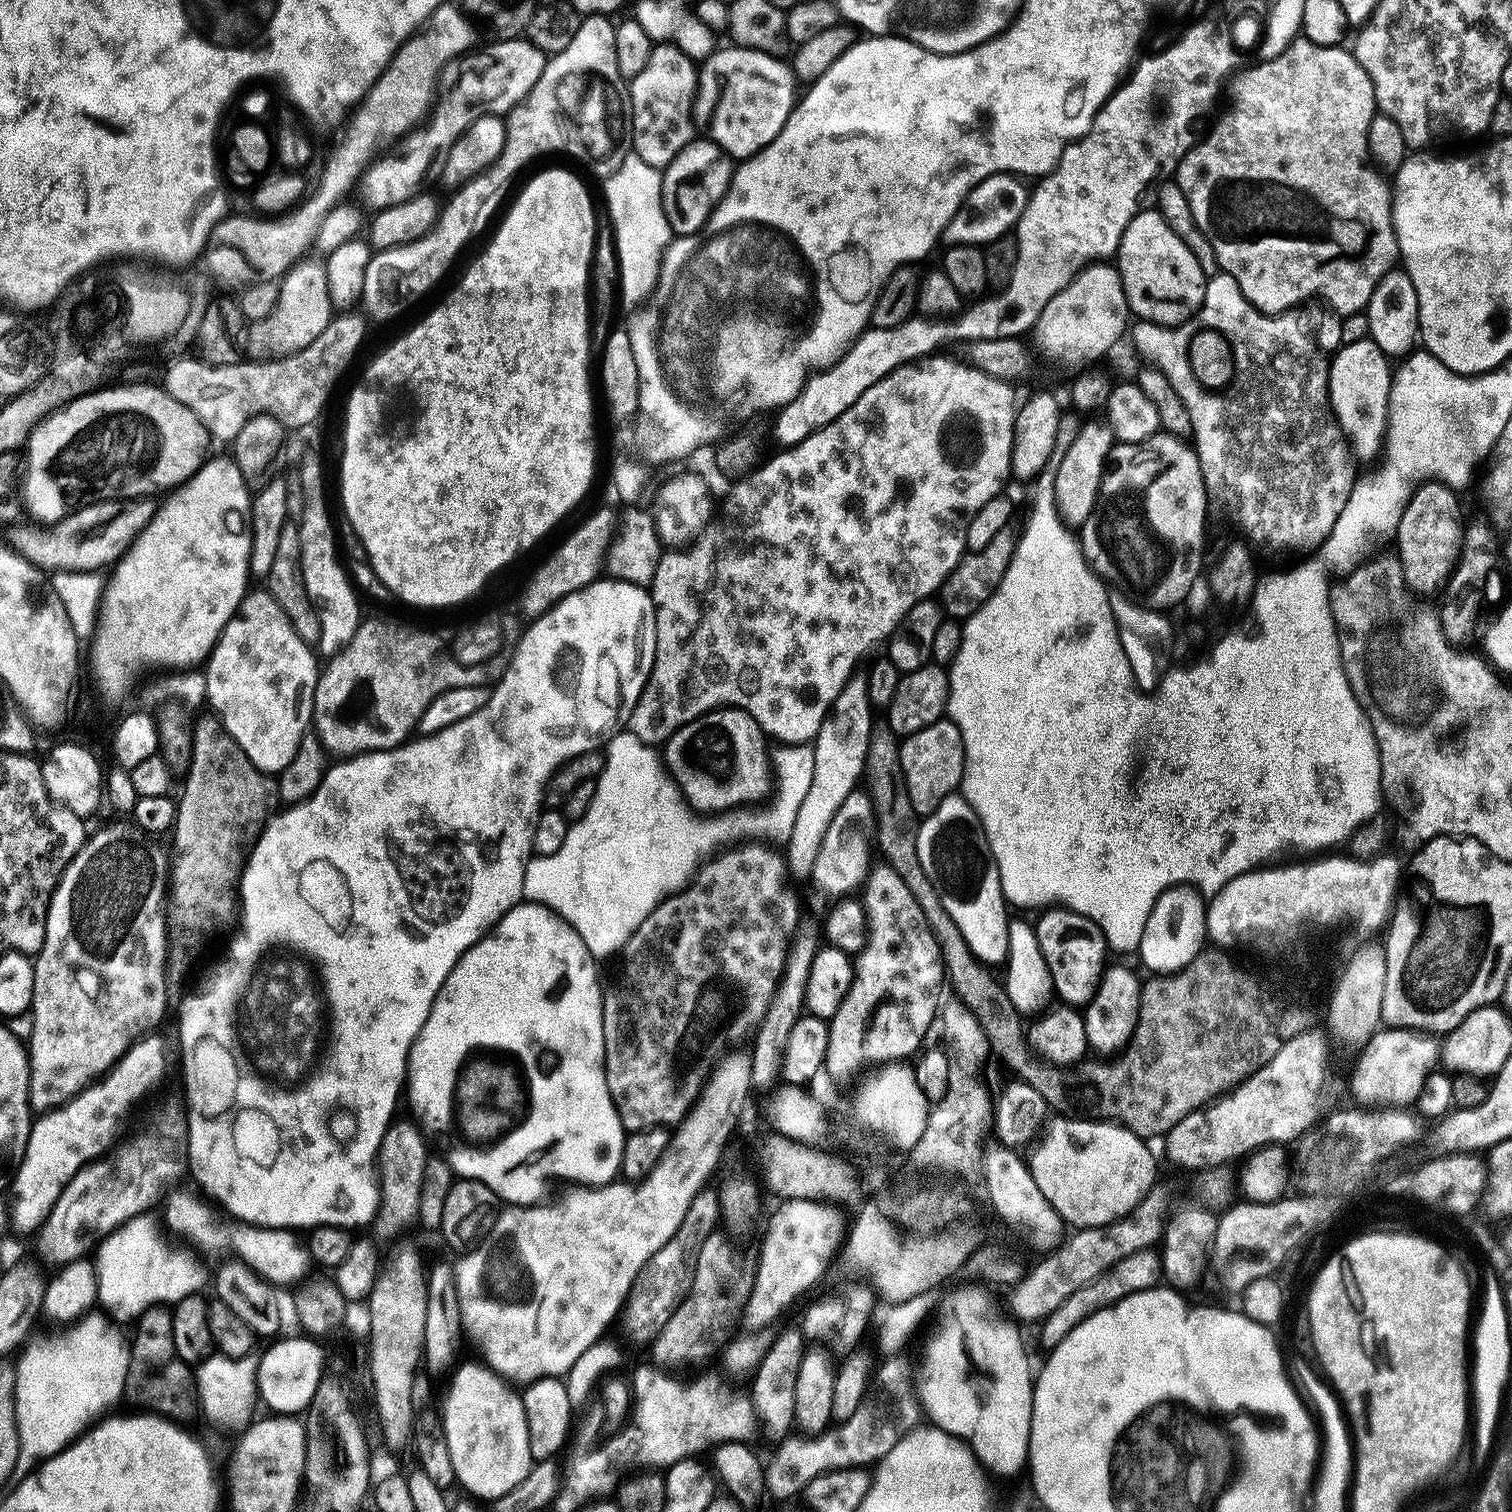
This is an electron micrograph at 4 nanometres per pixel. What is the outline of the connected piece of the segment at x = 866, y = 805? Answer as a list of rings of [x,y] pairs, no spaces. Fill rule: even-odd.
[[[862,790],[846,794],[846,800],[834,814],[830,826],[826,830],[826,838],[822,838],[822,846],[818,850],[818,858],[814,858],[810,883],[824,896],[844,898],[861,887],[867,880],[873,867],[874,837],[877,828],[876,806],[871,795]]]

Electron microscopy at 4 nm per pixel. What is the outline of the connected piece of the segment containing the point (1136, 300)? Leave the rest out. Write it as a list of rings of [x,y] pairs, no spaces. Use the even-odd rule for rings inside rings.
[[[1145,210],[1136,215],[1126,226],[1120,239],[1120,245],[1114,257],[1114,267],[1122,278],[1122,290],[1126,294],[1128,311],[1133,317],[1148,320],[1151,324],[1161,324],[1174,328],[1177,324],[1187,324],[1200,311],[1204,301],[1206,278],[1202,274],[1202,266],[1198,266],[1198,258],[1190,254],[1190,246],[1166,226],[1166,218],[1158,210]]]

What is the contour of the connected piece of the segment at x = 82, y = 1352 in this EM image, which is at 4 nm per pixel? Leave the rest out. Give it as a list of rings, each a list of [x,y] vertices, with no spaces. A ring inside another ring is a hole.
[[[93,1310],[68,1330],[70,1332],[64,1341],[58,1344],[29,1343],[19,1353],[20,1360],[17,1359],[15,1365],[16,1425],[18,1426],[20,1453],[12,1471],[17,1481],[24,1480],[31,1474],[38,1462],[49,1460],[64,1448],[69,1448],[101,1417],[111,1413],[115,1409],[112,1407],[119,1402],[120,1395],[122,1397],[125,1395],[132,1354],[129,1341],[126,1336],[124,1340],[119,1330],[121,1329],[103,1311]]]

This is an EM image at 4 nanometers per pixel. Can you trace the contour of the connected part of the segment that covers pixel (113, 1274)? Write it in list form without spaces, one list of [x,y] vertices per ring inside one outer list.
[[[145,1214],[127,1220],[123,1226],[111,1232],[96,1250],[96,1255],[98,1254],[95,1261],[97,1301],[107,1315],[118,1324],[139,1320],[140,1315],[147,1308],[175,1306],[182,1298],[197,1295],[204,1284],[204,1272],[194,1261],[187,1260],[184,1256],[175,1256],[164,1248],[150,1217],[151,1215]]]

